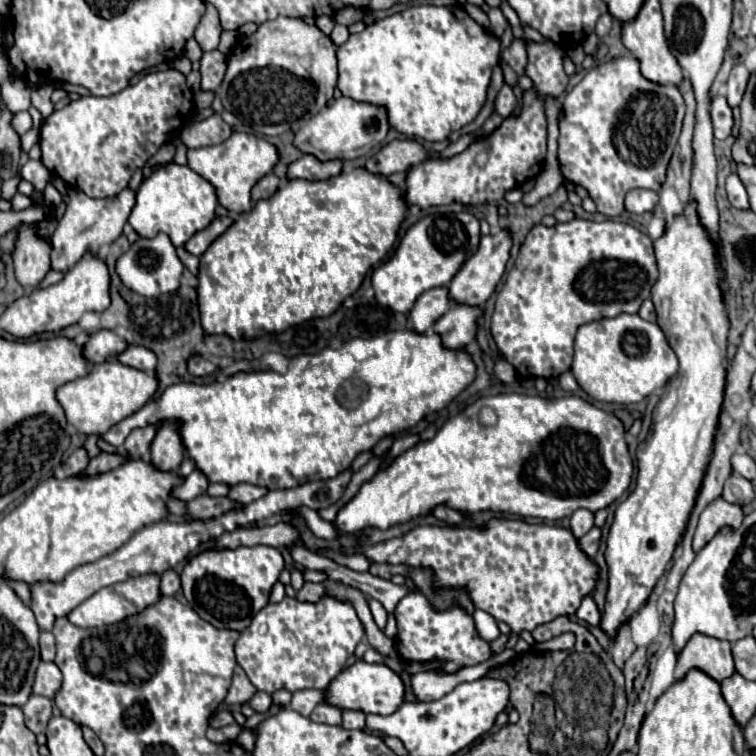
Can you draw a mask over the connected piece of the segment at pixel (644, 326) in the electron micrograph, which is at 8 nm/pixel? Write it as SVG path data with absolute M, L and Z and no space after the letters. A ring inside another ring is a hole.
M621 313L613 319L599 319L579 327L571 371L581 389L593 399L627 405L639 403L657 389L663 389L677 375L677 357L657 323Z

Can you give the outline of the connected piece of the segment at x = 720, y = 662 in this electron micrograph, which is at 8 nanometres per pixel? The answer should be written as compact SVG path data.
M693 637L689 645L681 651L681 657L675 667L675 679L681 681L691 669L699 669L707 673L717 683L735 675L733 657L731 657L731 643L717 641L713 637Z

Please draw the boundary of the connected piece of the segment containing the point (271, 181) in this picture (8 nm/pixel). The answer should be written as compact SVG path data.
M273 173L265 175L251 191L251 199L253 201L259 201L259 199L265 199L265 197L271 197L275 191L279 189L279 177L275 177Z

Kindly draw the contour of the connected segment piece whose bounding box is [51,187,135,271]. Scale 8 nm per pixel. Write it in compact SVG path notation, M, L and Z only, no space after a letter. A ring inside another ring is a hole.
M129 187L109 199L93 199L79 189L71 189L67 195L67 211L57 221L57 227L51 235L51 269L67 271L83 257L85 251L97 251L101 245L113 243L123 233L123 225L127 223L133 207L135 191L131 191Z

